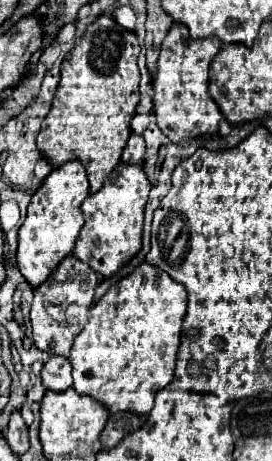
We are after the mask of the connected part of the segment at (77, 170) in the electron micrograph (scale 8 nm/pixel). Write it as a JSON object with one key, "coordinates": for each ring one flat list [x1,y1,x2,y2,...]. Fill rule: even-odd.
{"coordinates":[[68,160,62,166,54,168,42,180,40,188,34,192,26,220,18,230,18,252,16,252,18,268,26,278,26,282,30,282,32,286,40,286,48,278,48,274,54,272,58,262,62,262,62,258,72,254,74,242,84,222,80,206,88,194,90,190,86,170,78,160]]}

